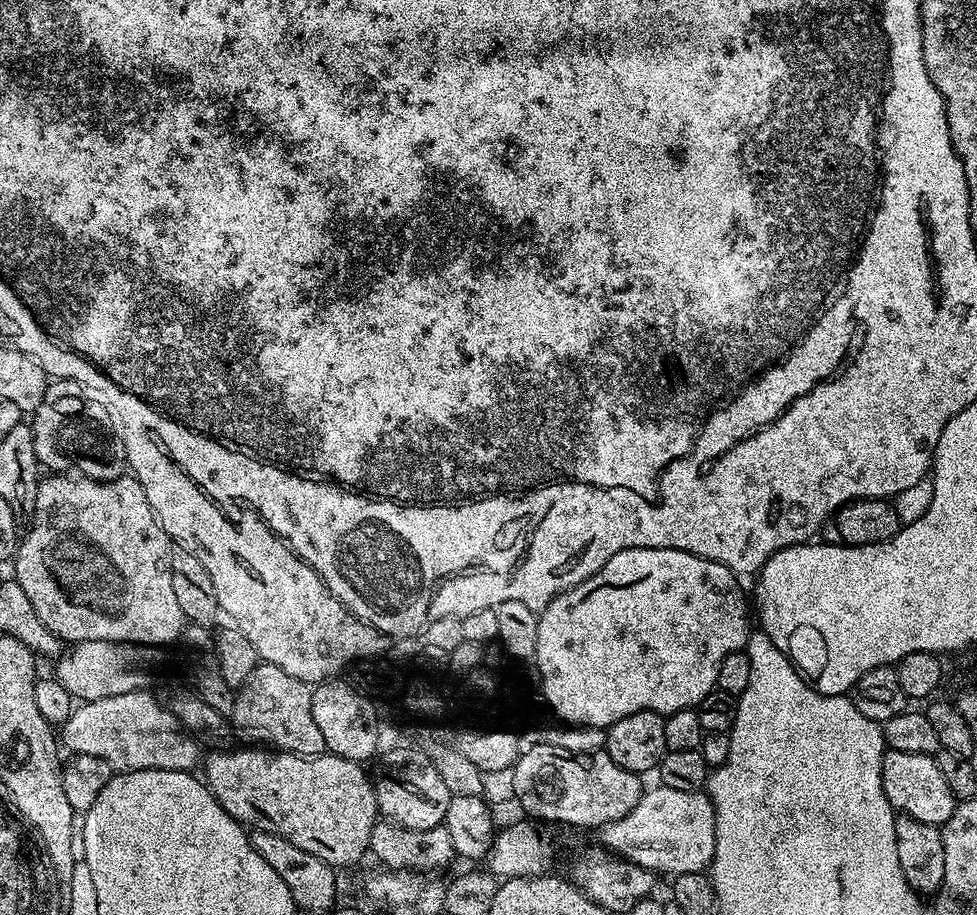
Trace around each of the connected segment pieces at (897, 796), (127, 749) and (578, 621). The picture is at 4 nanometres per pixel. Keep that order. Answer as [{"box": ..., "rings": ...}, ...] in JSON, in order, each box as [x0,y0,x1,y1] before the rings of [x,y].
[{"box":[882,750,958,826],"rings":[[[902,750],[885,751],[882,762],[882,790],[896,814],[937,826],[943,826],[948,821],[958,803],[942,775],[942,770],[938,770],[935,756],[926,754],[902,754]]]},{"box":[62,690,202,772],"rings":[[[141,690],[138,692],[131,692],[130,694],[118,694],[114,698],[102,698],[101,700],[90,700],[81,703],[79,707],[72,713],[72,717],[62,726],[62,744],[65,749],[69,748],[69,753],[81,756],[82,754],[90,754],[94,758],[102,758],[112,767],[116,772],[133,772],[134,770],[178,770],[179,772],[192,772],[193,769],[201,763],[202,751],[201,745],[198,743],[195,736],[182,726],[182,722],[178,722],[178,718],[172,713],[171,707],[159,704],[154,697],[151,696],[151,691]]]},{"box":[534,548,750,730],"rings":[[[627,548],[614,554],[614,558],[610,558],[610,562],[602,566],[602,570],[598,570],[598,574],[558,594],[544,607],[543,612],[539,613],[538,650],[534,657],[534,665],[536,664],[537,670],[540,671],[540,688],[544,691],[544,700],[552,707],[551,715],[565,724],[606,730],[614,722],[635,712],[667,714],[695,708],[702,702],[702,698],[706,698],[706,694],[710,694],[716,688],[722,658],[726,658],[726,654],[734,654],[747,649],[748,646],[750,600],[749,597],[748,600],[744,597],[744,592],[736,580],[739,580],[737,573],[731,572],[724,564],[683,552],[677,548]]]}]

